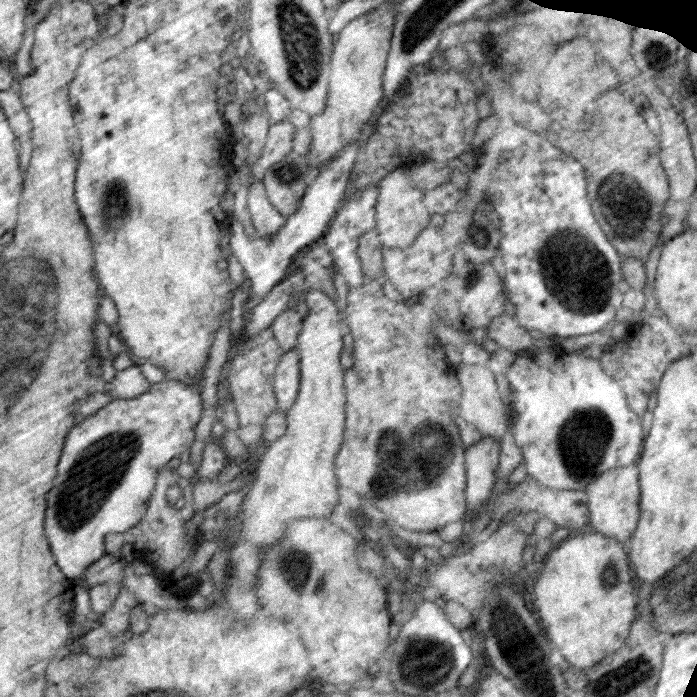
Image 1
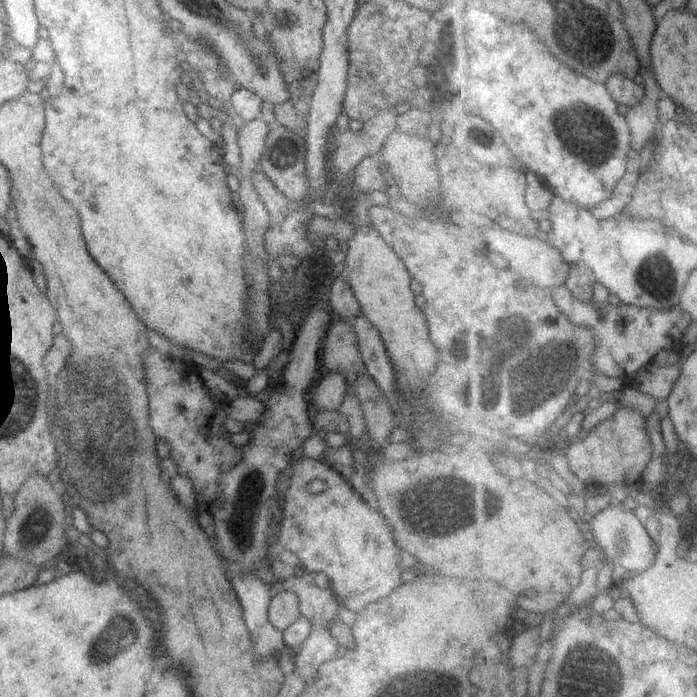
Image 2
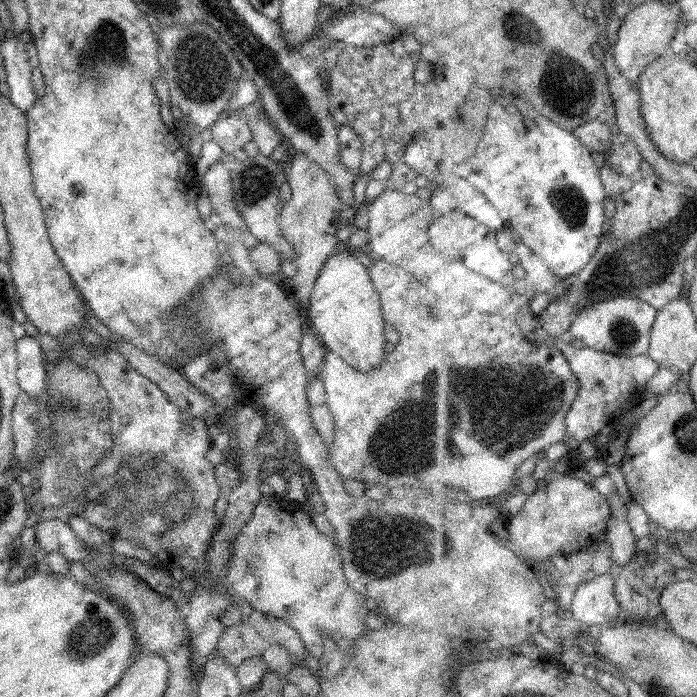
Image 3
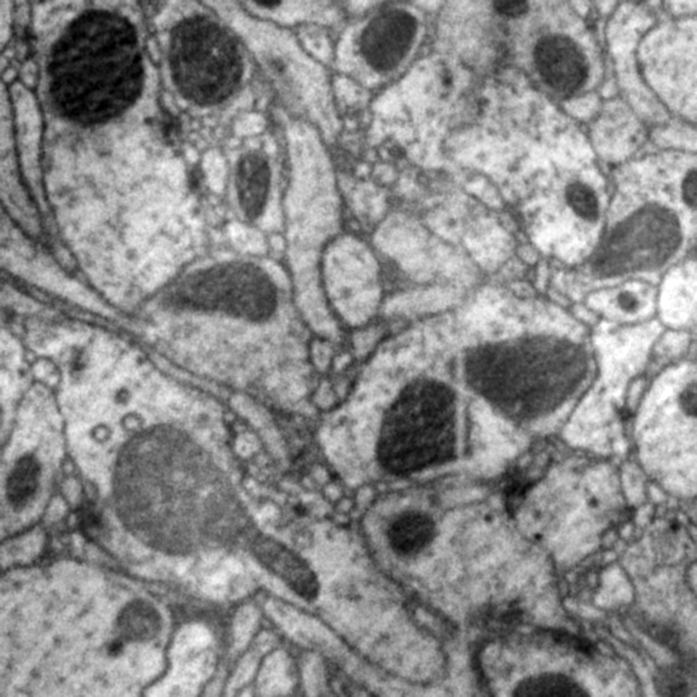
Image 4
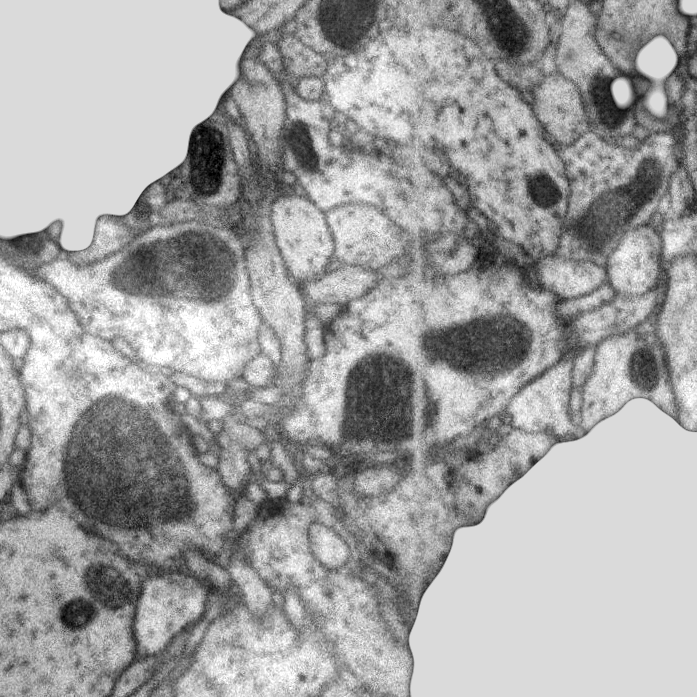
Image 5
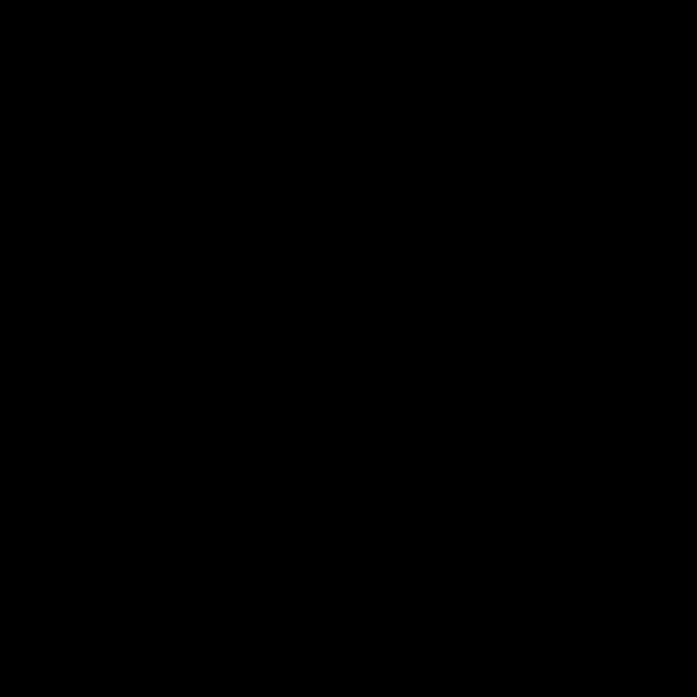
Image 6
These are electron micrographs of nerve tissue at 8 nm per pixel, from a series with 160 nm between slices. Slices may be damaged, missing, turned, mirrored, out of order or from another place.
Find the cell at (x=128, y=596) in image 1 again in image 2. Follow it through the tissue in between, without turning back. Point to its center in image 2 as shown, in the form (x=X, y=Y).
(x=320, y=646)

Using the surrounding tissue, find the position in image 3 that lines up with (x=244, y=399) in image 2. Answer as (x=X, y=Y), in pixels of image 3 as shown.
(x=210, y=428)

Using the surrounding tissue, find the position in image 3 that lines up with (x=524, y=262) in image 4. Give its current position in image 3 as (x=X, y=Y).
(x=511, y=280)

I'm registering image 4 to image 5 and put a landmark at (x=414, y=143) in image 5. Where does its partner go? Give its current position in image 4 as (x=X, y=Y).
(x=453, y=166)

